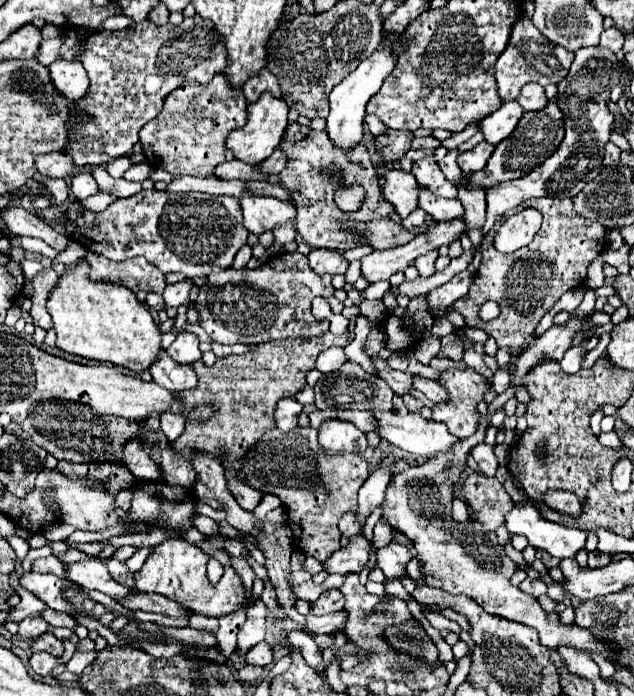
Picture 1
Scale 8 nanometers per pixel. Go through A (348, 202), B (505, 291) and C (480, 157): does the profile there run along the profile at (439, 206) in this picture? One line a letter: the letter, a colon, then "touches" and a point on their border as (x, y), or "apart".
A: apart
B: apart
C: apart

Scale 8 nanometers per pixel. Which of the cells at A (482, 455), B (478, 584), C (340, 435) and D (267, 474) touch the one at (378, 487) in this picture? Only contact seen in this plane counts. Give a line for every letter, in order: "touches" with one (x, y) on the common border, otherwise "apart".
A: apart
B: touches (387, 486)
C: apart
D: touches (359, 489)

